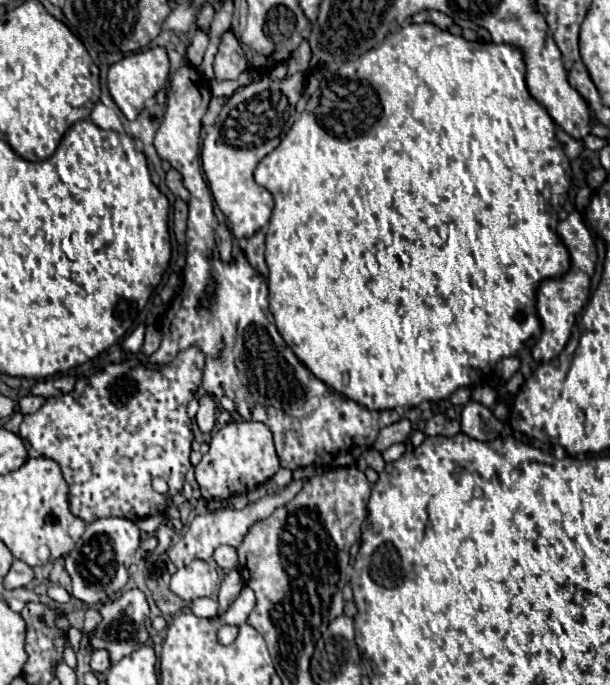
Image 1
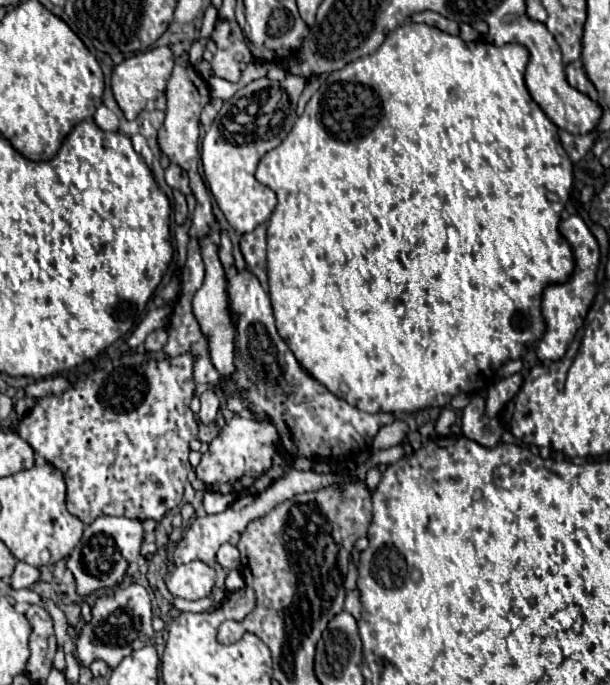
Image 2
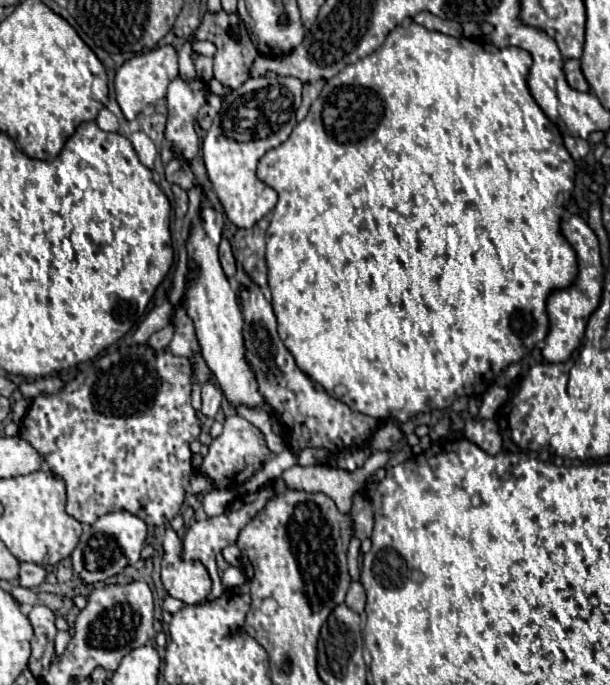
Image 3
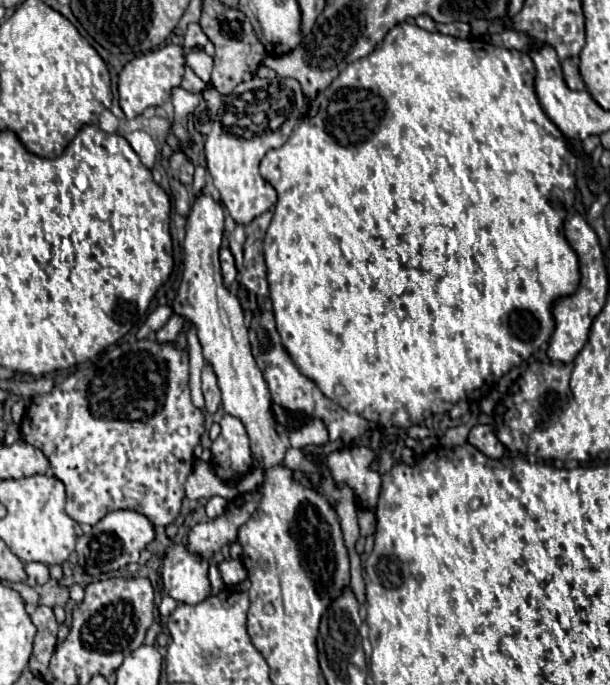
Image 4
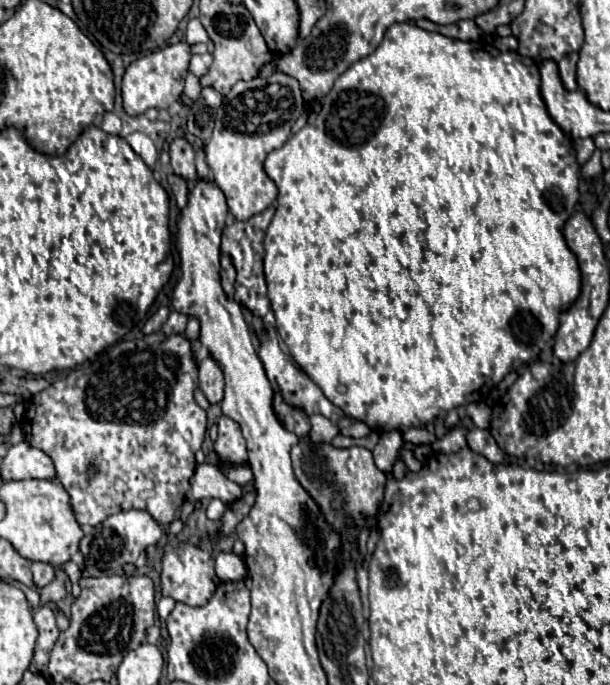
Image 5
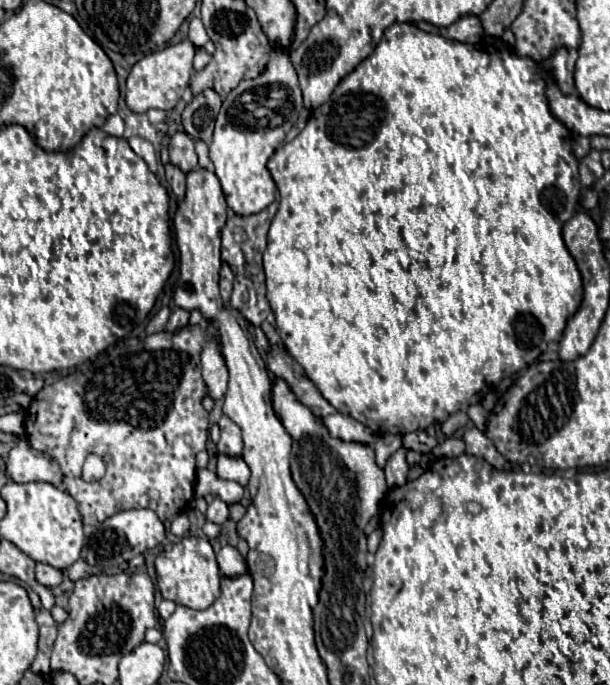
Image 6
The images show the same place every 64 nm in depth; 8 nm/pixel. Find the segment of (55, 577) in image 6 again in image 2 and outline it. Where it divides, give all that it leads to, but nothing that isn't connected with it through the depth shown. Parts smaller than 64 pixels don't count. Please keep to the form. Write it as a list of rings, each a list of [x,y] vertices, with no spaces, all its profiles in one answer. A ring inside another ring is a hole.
[[[18,562],[16,564],[16,570],[12,572],[10,576],[10,586],[14,590],[20,590],[20,588],[30,588],[34,582],[38,582],[40,578],[40,572],[38,568],[30,566],[30,564],[24,564],[24,562]]]

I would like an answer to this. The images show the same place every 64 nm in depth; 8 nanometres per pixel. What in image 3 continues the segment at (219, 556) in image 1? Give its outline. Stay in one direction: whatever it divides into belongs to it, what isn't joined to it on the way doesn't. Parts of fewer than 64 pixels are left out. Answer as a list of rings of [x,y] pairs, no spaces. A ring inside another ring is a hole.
[[[236,544],[226,546],[226,548],[222,550],[222,558],[224,558],[230,566],[240,566],[240,550],[238,550],[238,546],[236,546]]]

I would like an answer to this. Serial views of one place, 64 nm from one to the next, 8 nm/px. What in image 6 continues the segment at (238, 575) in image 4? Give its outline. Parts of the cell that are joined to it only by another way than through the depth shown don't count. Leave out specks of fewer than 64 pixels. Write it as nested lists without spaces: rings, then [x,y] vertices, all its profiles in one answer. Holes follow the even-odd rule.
[[[232,546],[222,548],[222,550],[216,554],[216,560],[218,560],[220,574],[222,574],[222,576],[228,576],[228,578],[234,578],[236,574],[243,574],[247,570],[244,557],[236,548],[232,548]],[[240,562],[242,562],[242,566],[240,566]]]

